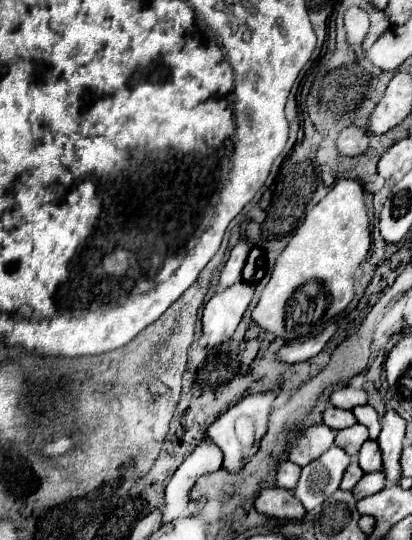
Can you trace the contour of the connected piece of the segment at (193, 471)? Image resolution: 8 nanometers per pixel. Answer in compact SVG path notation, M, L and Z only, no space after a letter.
M204 437L198 443L198 447L176 469L174 477L170 479L170 483L166 487L166 515L164 515L164 523L174 521L176 517L184 515L188 493L190 493L192 485L196 485L196 481L204 473L218 471L222 467L222 459L224 459L224 453L208 437Z

